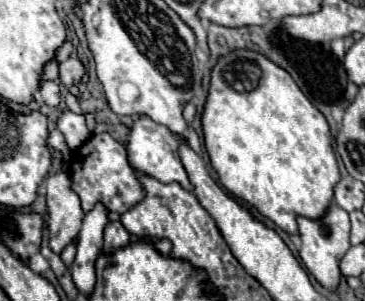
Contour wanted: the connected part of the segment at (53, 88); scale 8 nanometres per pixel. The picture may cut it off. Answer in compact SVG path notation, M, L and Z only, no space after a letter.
M54 81L42 82L39 88L45 103L56 109L59 109L59 85Z

